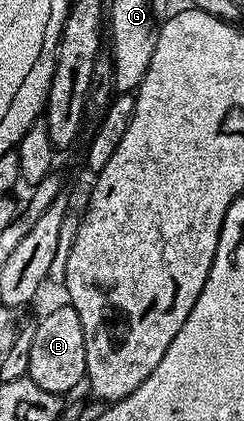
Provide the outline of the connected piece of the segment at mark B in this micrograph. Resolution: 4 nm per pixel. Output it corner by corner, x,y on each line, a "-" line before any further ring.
62,303
53,309
32,330
31,363
28,378
34,381
43,391
51,391
58,395
66,395
77,384
86,380
85,376
85,340
83,339
83,323
79,323
79,315
72,305

